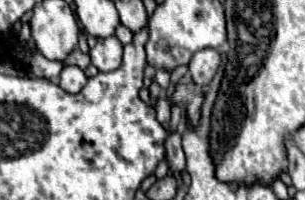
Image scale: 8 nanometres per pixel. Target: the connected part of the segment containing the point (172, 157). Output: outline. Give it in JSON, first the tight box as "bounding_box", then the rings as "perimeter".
{"bounding_box":[164,131,186,179],"perimeter":[[[178,131],[176,133],[168,133],[164,147],[166,147],[168,165],[174,171],[174,175],[180,179],[180,173],[186,167],[186,157],[184,157],[184,151],[182,151],[182,145],[180,145],[180,133]]]}

